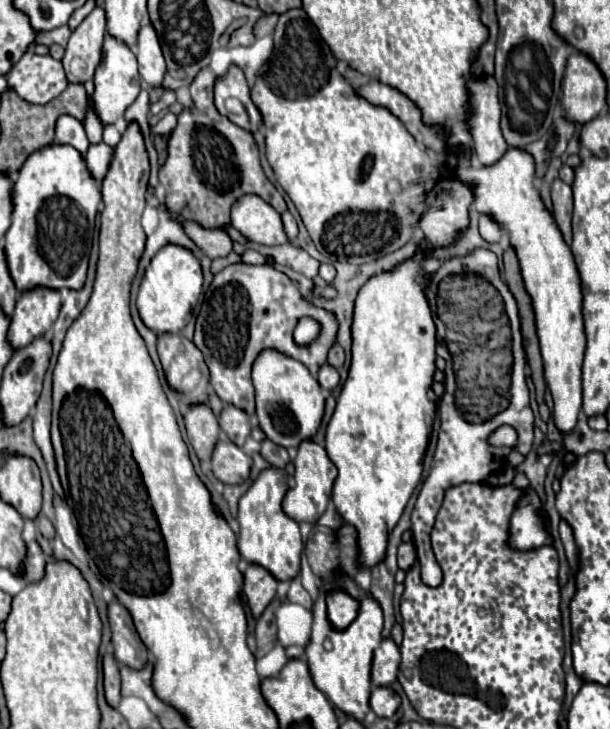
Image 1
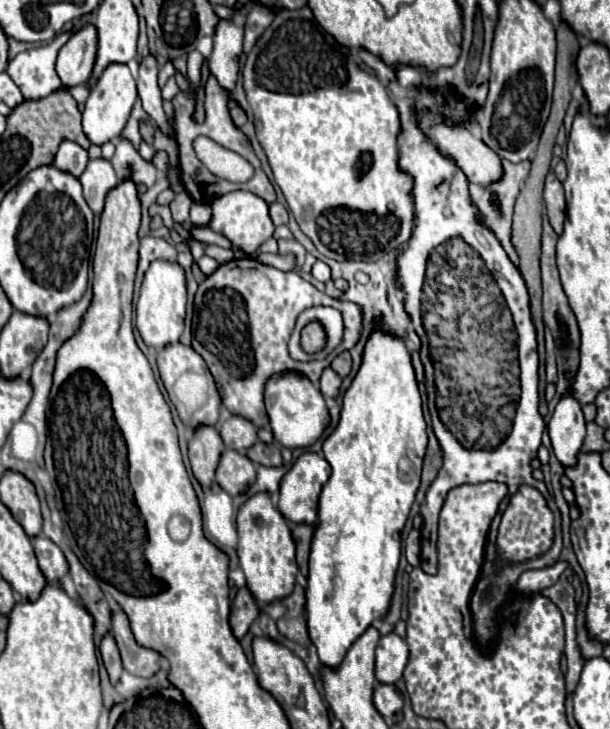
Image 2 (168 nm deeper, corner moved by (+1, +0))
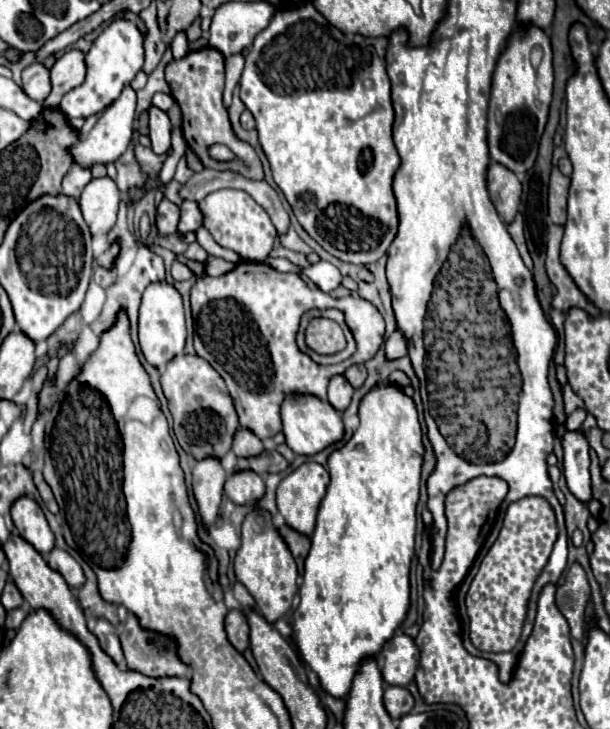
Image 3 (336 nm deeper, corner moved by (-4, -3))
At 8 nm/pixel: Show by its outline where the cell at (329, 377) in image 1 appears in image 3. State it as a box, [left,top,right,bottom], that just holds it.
[328,376,354,412]

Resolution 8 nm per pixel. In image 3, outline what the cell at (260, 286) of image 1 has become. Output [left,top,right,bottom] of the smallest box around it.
[190,262,384,440]

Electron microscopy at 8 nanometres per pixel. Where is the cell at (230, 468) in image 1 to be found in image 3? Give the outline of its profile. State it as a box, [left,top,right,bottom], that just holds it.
[224,472,264,506]

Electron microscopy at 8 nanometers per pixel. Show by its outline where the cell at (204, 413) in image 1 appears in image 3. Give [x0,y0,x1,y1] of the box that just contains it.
[192,458,226,528]

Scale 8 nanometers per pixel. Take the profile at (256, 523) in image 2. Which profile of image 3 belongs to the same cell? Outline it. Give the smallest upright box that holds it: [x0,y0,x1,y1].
[234,512,298,622]

